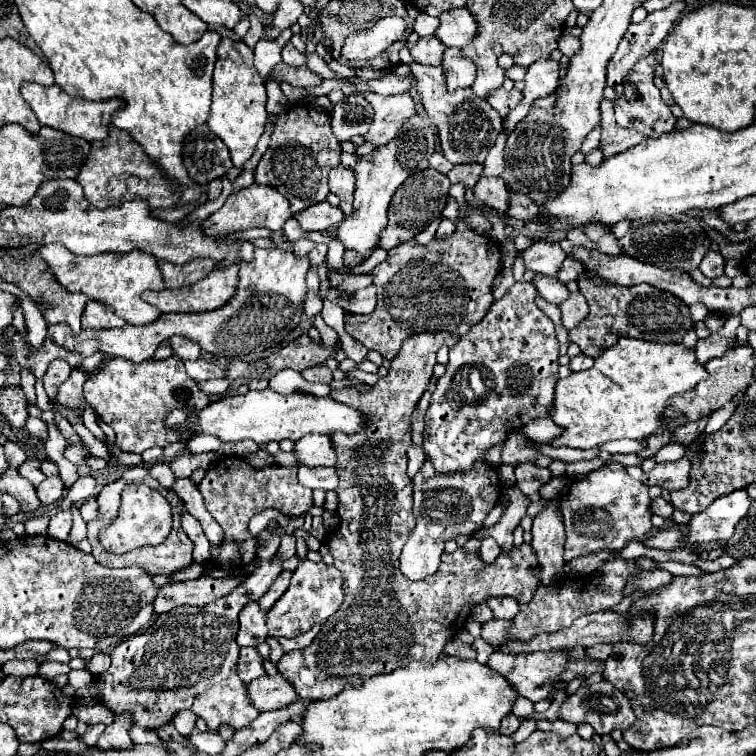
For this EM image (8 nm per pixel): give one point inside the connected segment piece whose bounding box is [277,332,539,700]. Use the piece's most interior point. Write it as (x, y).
(385, 621)

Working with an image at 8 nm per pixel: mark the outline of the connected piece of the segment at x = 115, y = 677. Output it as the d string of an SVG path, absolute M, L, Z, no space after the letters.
M261 560L257 566L257 572L247 576L233 592L227 596L221 596L219 600L205 604L205 606L179 606L171 612L159 614L153 626L149 626L145 632L135 634L115 646L111 650L111 666L107 672L99 678L101 702L105 708L109 708L113 714L131 714L137 726L143 726L147 730L157 730L163 724L171 722L171 718L179 710L191 710L195 716L203 718L209 730L219 730L221 724L229 724L235 730L245 728L251 724L259 712L251 708L245 686L237 676L237 658L239 658L239 646L235 642L237 636L237 616L241 608L247 602L257 602L269 586L275 582L275 578L281 574L281 560Z

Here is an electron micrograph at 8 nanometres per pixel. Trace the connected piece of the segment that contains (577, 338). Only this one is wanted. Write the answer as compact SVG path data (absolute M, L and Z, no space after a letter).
M579 276L579 292L587 298L589 304L589 316L569 332L571 342L575 342L583 354L597 358L603 350L613 346L621 336L637 338L637 340L649 340L649 342L661 342L661 344L673 344L681 342L683 334L693 328L693 322L689 318L689 308L671 296L669 292L657 290L649 284L639 286L619 286L619 284L607 284L607 286L595 286L587 282L587 276Z

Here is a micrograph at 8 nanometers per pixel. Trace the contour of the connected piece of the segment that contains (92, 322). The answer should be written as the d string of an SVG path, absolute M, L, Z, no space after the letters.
M89 300L81 318L81 328L115 328L115 326L123 326L125 322L115 316L115 312L107 306L107 304L99 304Z

